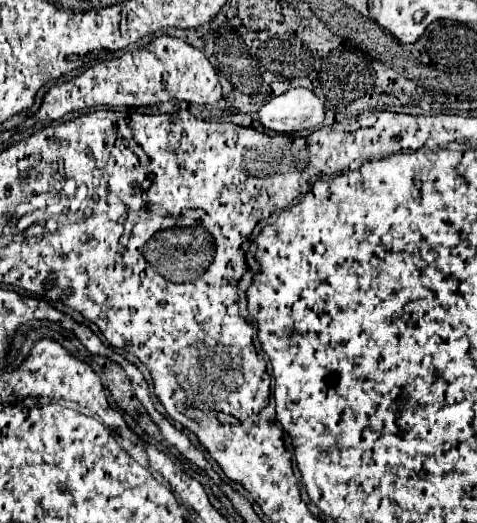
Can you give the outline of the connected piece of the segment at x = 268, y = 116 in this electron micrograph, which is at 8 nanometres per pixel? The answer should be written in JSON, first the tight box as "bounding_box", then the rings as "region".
{"bounding_box":[258,87,324,133],"region":[[[296,87],[270,99],[258,111],[258,121],[276,133],[298,133],[322,125],[324,113],[324,103],[310,89]]]}

